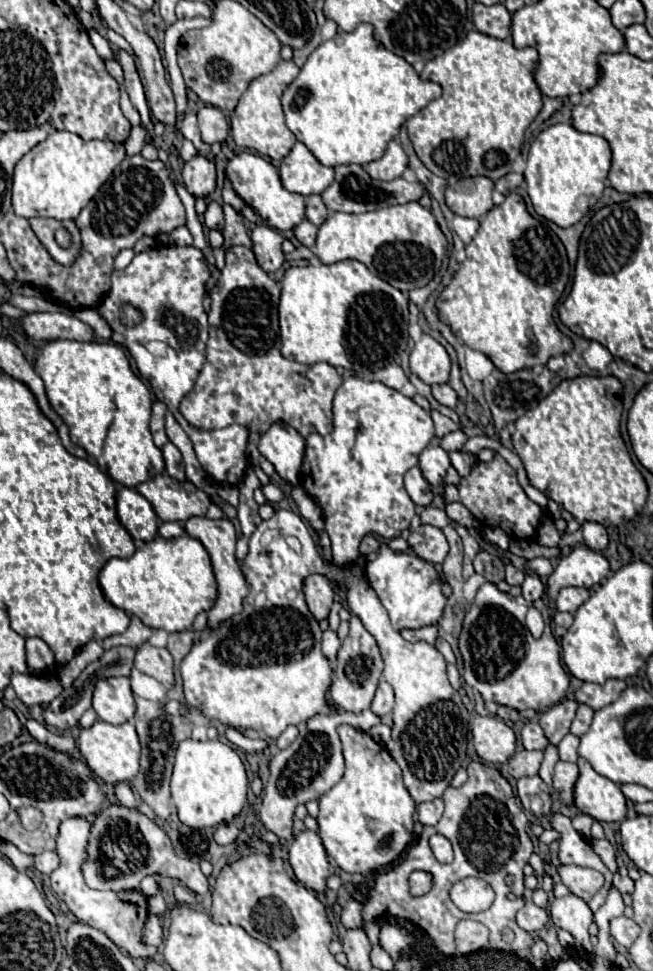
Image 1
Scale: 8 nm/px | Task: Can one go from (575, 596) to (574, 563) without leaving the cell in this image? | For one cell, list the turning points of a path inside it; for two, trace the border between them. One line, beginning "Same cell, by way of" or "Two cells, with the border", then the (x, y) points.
Two cells, with the border (553, 606), (555, 604), (555, 600), (557, 599), (558, 593), (560, 592), (560, 589), (563, 589), (564, 587), (574, 586), (592, 590)

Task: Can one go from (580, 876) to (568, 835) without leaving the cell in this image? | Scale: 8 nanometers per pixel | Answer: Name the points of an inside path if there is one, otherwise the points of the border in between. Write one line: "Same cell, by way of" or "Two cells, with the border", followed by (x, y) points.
Two cells, with the border (560, 865), (580, 865), (581, 867), (589, 867), (595, 869), (596, 871), (599, 871), (600, 873), (603, 873), (603, 878), (605, 879), (604, 889)

